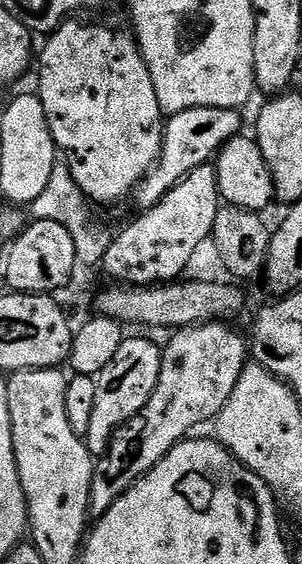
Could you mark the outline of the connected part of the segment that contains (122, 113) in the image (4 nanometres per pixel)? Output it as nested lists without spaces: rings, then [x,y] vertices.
[[[77,20],[62,22],[46,37],[49,39],[45,47],[42,50],[40,47],[35,93],[43,104],[56,149],[63,155],[64,165],[68,166],[86,199],[117,202],[136,191],[141,179],[160,158],[166,119],[159,108],[159,96],[155,96],[155,84],[151,84],[151,72],[136,37],[128,29],[108,30],[97,22],[73,21]]]

